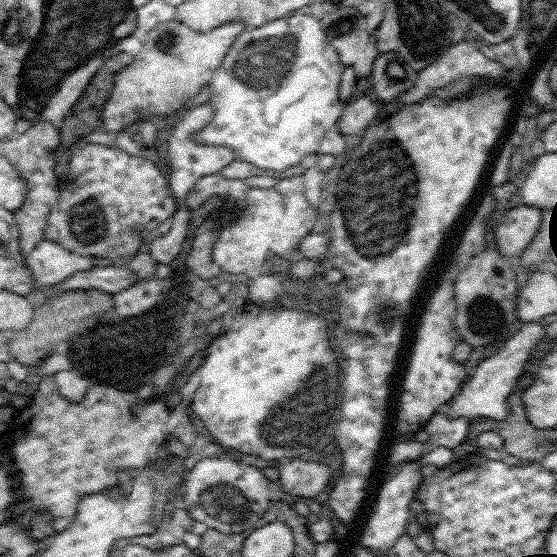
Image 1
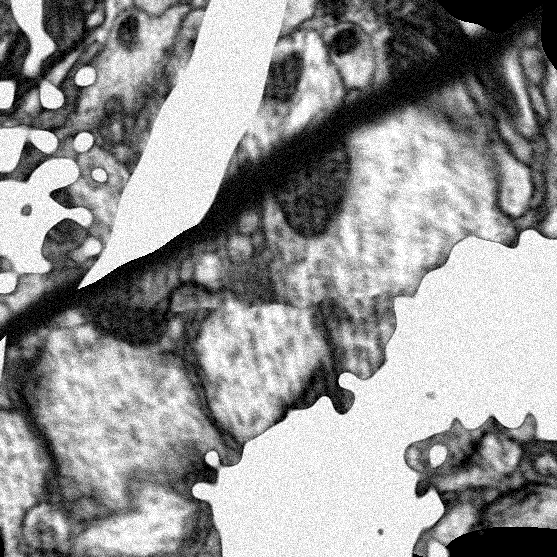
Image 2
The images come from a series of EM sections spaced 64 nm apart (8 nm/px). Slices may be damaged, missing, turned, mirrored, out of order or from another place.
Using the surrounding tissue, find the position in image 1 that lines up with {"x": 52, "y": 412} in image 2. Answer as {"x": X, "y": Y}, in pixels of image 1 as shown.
{"x": 27, "y": 447}

